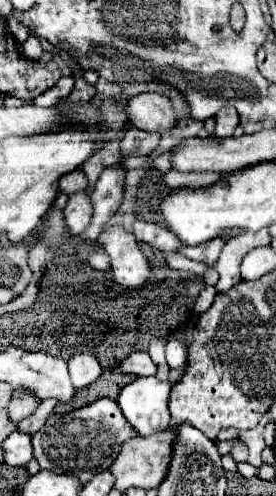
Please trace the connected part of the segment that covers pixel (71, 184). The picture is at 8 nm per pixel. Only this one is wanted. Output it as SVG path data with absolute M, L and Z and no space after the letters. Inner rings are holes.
M81 169L71 171L67 175L61 175L61 179L59 179L59 191L69 193L69 195L75 191L83 191L85 187L87 187L87 177Z

